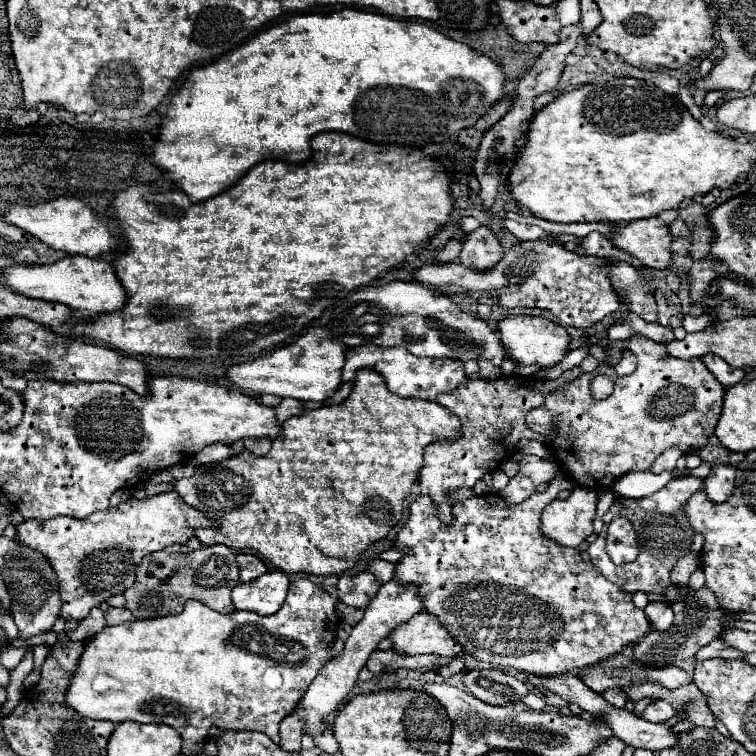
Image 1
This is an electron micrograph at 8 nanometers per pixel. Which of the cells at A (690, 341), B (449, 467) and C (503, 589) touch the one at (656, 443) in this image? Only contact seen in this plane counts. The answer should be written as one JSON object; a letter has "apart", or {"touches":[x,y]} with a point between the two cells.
{"A":{"touches":[680,357]},"B":{"touches":[543,403]},"C":{"touches":[569,476]}}

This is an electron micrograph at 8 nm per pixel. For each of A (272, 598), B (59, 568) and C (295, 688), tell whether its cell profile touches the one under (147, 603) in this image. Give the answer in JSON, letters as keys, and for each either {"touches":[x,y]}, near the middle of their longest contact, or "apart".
{"A":{"touches":[231,594]},"B":{"touches":[162,548]},"C":{"touches":[183,609]}}

